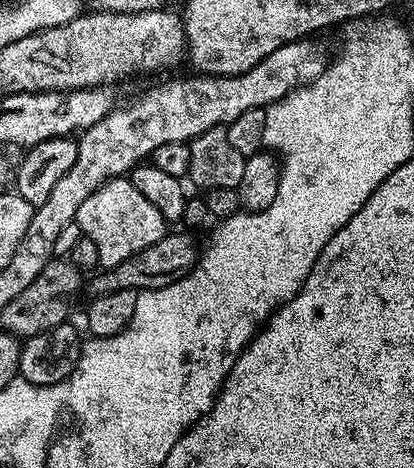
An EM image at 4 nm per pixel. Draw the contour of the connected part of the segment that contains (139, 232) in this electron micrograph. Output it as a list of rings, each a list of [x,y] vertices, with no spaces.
[[[127,177],[111,179],[95,189],[95,193],[79,205],[75,222],[81,227],[84,238],[95,241],[95,249],[99,249],[99,264],[105,269],[117,267],[135,257],[135,253],[155,245],[155,241],[167,234],[167,224],[159,209],[155,209],[155,205],[151,205],[151,201],[147,201]]]

